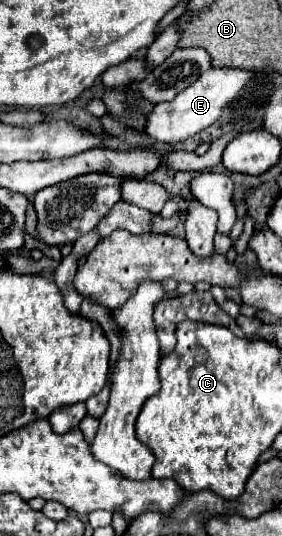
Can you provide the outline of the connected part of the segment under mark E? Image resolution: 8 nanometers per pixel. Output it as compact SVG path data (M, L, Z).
M209 69L173 101L157 103L145 123L145 133L155 137L159 143L179 143L191 139L193 135L211 127L227 111L227 105L231 105L231 101L235 101L235 97L239 97L245 85L249 85L253 79L255 73L245 69Z

